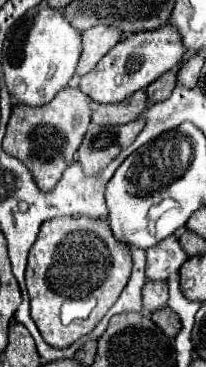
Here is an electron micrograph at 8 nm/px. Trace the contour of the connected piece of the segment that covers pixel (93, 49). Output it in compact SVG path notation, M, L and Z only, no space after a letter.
M94 26L94 28L88 28L84 34L82 34L82 44L84 44L84 50L82 50L82 56L80 56L80 62L78 62L78 70L76 74L84 76L86 72L94 70L94 66L100 62L100 58L118 42L122 40L122 30L114 28L114 26Z

